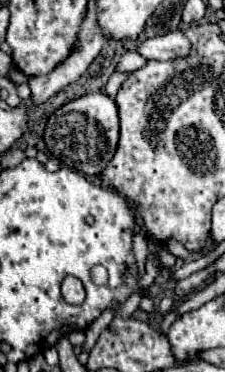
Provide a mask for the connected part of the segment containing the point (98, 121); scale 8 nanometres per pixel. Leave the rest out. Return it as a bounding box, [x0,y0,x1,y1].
[45,93,119,175]

